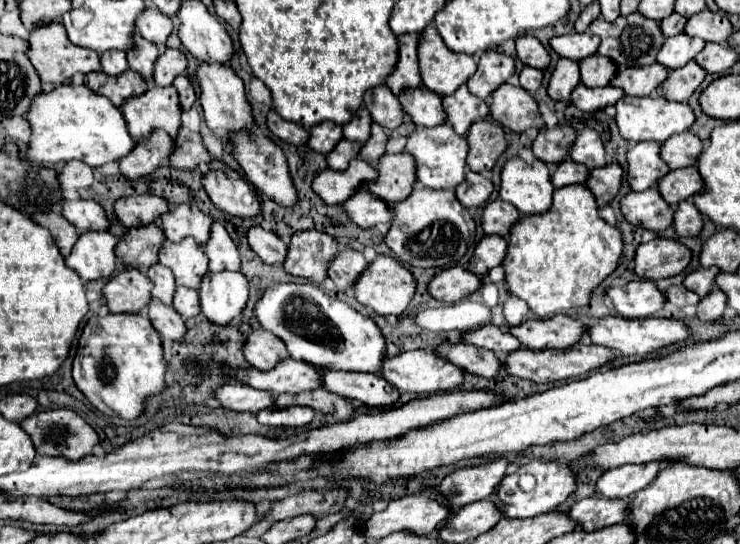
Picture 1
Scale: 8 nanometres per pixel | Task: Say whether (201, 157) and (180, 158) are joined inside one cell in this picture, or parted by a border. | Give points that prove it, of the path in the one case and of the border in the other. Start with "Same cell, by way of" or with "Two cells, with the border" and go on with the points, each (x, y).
Same cell, by way of (191, 160)

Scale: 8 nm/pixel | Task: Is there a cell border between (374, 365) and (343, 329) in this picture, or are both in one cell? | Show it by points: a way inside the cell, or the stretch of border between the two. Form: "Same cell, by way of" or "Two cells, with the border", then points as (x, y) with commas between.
Same cell, by way of (370, 358)

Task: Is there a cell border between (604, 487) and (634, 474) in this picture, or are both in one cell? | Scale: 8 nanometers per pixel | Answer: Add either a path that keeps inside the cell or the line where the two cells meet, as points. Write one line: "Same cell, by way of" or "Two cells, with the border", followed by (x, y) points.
Same cell, by way of (622, 492)

